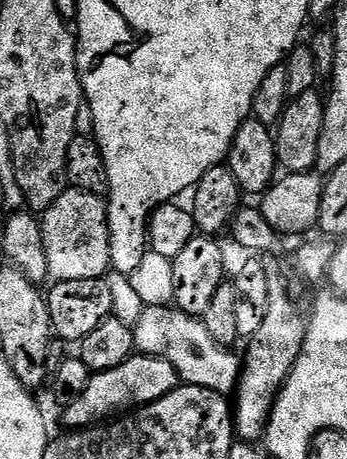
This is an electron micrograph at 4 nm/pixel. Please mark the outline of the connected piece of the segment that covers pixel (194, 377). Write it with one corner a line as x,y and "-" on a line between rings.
162,305
161,307
146,306
143,314
137,319
133,326
135,331
135,348
142,356
160,357
169,363
173,363
173,367
177,371
180,382
184,385
196,385
197,387
205,387
209,391
217,391
224,395
230,394
232,390
239,384
239,374
241,372
241,357
237,352
232,351
226,345
219,345
213,339
213,335
209,335
209,331
205,331
205,323
197,317
191,317
187,313
182,313
180,309
176,309
171,305

